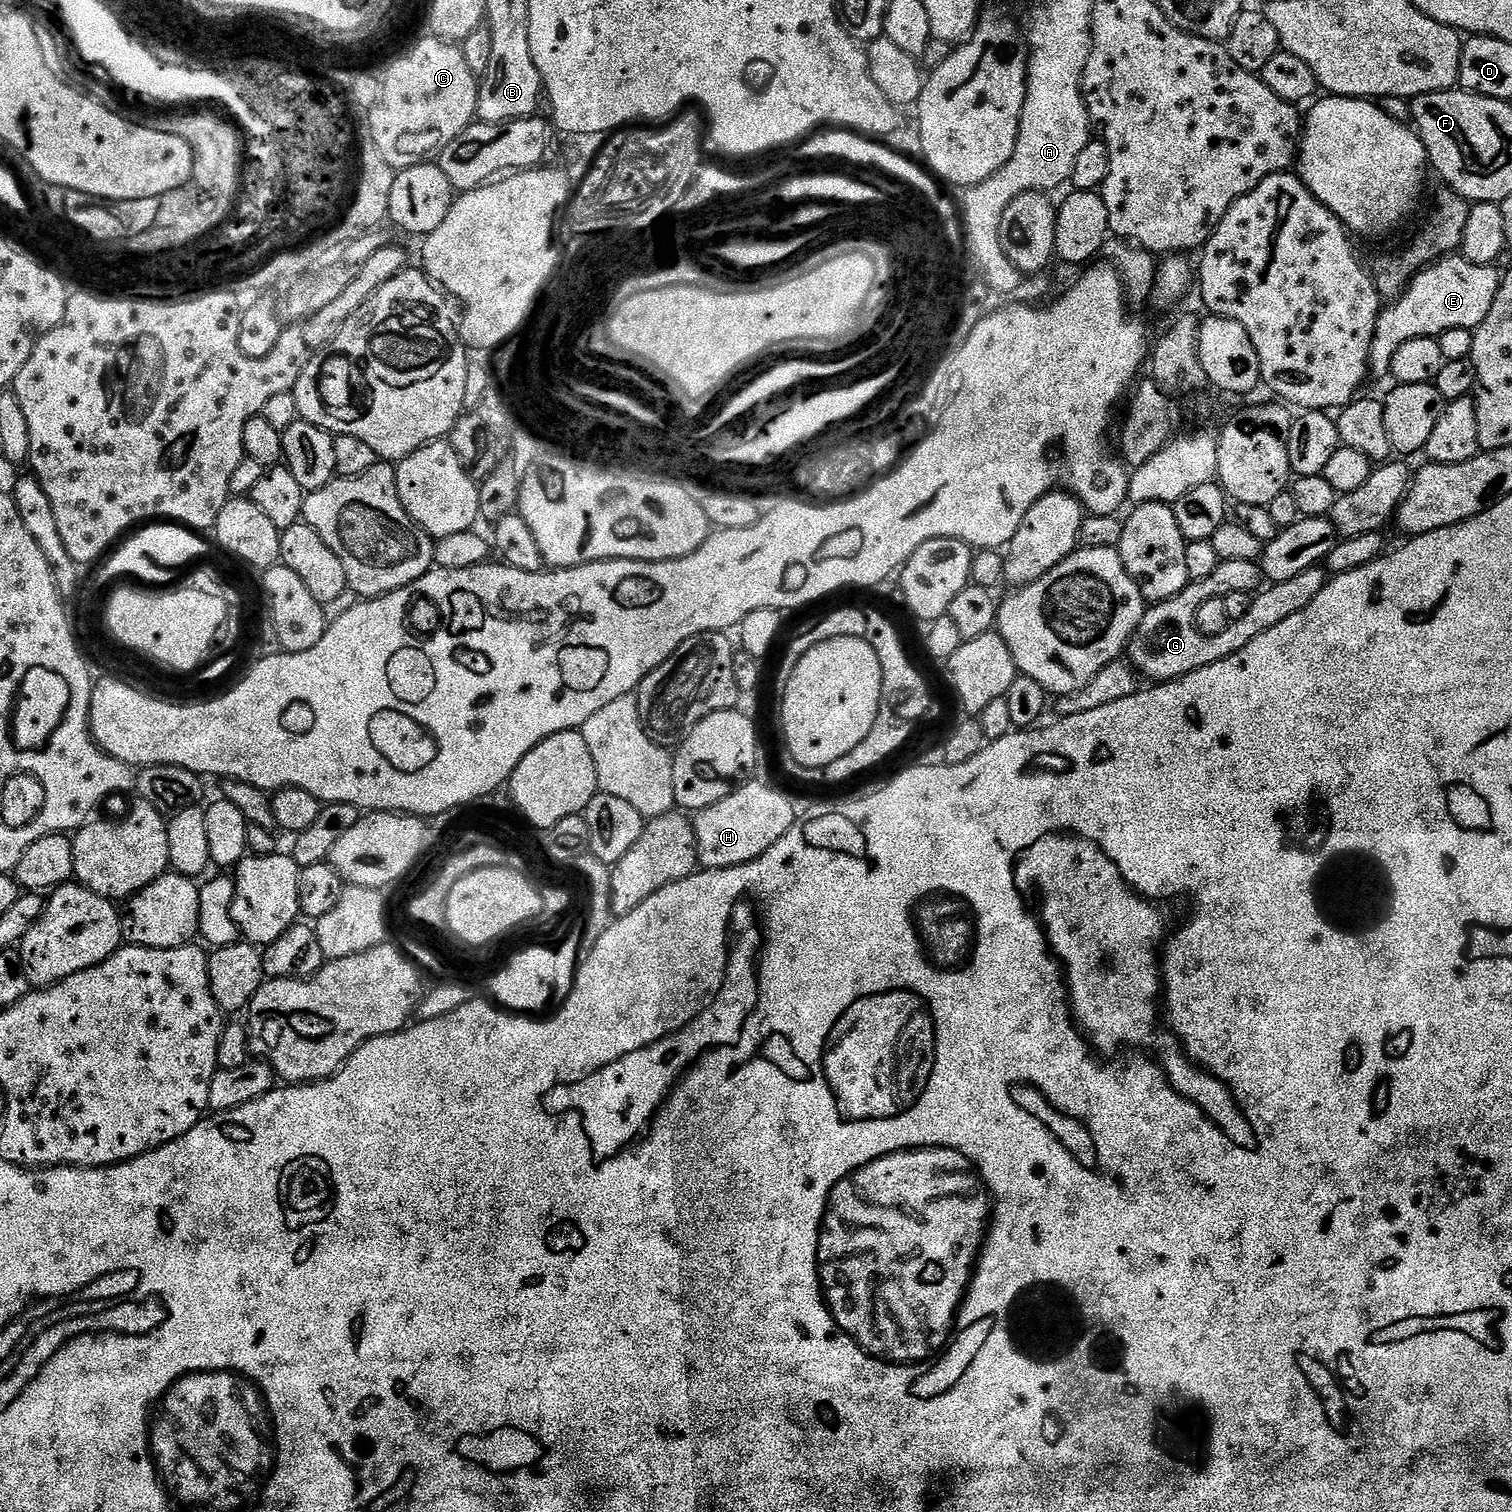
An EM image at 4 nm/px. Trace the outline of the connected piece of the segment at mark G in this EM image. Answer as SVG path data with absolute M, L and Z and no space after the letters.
M1320 566L1281 584L1272 584L1265 592L1255 593L1248 613L1233 620L1226 630L1222 630L1222 634L1203 636L1196 628L1196 615L1198 606L1208 600L1210 584L1207 580L1193 580L1174 598L1145 607L1142 622L1132 636L1132 641L1128 643L1127 659L1132 668L1143 679L1145 676L1148 682L1179 680L1181 676L1194 670L1202 670L1202 666L1210 666L1214 662L1230 658L1230 654L1238 654L1246 646L1250 646L1250 642L1254 642L1258 634L1266 634L1266 630L1278 626L1278 622L1286 622L1290 614L1298 614L1298 610L1310 606L1325 585L1326 572Z

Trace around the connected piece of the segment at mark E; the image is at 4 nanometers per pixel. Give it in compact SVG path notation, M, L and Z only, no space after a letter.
M1453 254L1416 273L1403 294L1381 311L1376 319L1374 338L1370 346L1368 366L1373 377L1387 377L1392 370L1394 353L1414 338L1438 338L1446 330L1476 329L1490 314L1494 298L1500 289L1501 273L1487 264L1475 264L1463 255Z

